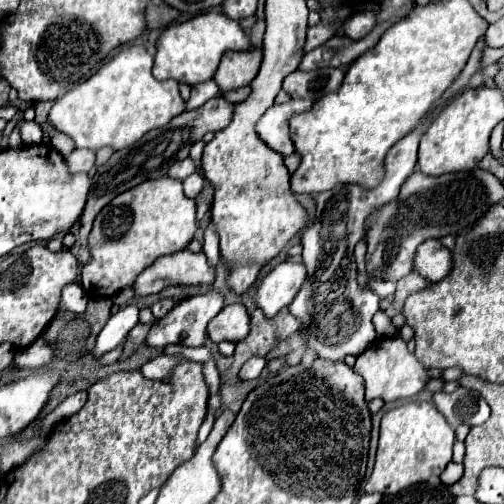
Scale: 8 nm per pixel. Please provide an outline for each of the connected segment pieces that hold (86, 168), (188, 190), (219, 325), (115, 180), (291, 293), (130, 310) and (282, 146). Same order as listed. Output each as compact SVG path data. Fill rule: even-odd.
M74 150L70 156L66 156L66 166L68 172L72 174L80 174L80 172L90 172L90 168L94 166L94 152L92 150Z
M190 174L184 182L184 194L188 198L196 198L196 194L202 190L202 184L204 184L204 178L200 174Z
M230 304L208 324L208 336L212 342L242 342L250 332L250 316L242 304Z
M216 96L216 98L208 100L202 108L190 110L190 112L182 112L176 118L172 118L164 128L148 132L134 146L114 152L112 158L104 166L100 166L96 170L94 178L92 178L92 188L90 188L90 194L88 194L90 202L86 204L84 214L80 218L82 226L79 229L80 251L78 262L82 266L86 266L90 262L90 253L87 247L88 234L90 234L93 227L96 214L100 212L100 208L104 208L104 204L108 204L114 196L118 196L118 194L122 194L122 192L138 186L140 182L166 176L168 170L170 170L170 166L174 162L186 160L190 156L190 148L192 148L194 142L202 140L204 134L208 134L208 132L220 132L220 130L224 130L232 122L232 118L234 118L234 104L226 102L222 96Z
M282 262L278 264L258 286L256 290L256 304L264 310L268 318L276 316L284 306L296 298L300 286L304 282L306 270L304 264L296 262Z
M128 304L124 308L120 308L118 312L114 312L110 316L110 320L104 324L102 332L98 334L96 346L94 346L94 358L100 358L102 354L116 350L128 336L128 332L138 324L138 314L140 310L134 304Z
M290 100L286 104L274 104L256 124L258 136L276 152L288 156L294 152L290 138L290 118L312 108L312 100Z

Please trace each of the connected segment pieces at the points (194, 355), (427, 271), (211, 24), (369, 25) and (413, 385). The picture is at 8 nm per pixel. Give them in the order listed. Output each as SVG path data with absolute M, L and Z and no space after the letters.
M168 346L164 348L166 354L182 354L186 360L194 360L194 362L206 362L212 358L208 348L186 348L186 346Z
M440 240L424 242L416 252L416 270L430 282L440 282L452 272L452 250L440 244Z
M208 12L208 14L200 14L192 20L186 20L182 24L168 26L162 32L156 48L158 48L158 52L154 58L152 74L158 80L174 78L180 84L194 86L194 84L214 78L214 72L218 70L218 64L228 50L246 52L250 48L250 38L246 36L246 32L242 30L242 26L236 20L228 18L222 12Z
M374 8L356 12L356 14L344 24L344 32L346 32L352 40L360 40L360 38L364 38L366 34L372 32L372 28L376 26L376 16L378 16L378 12L376 12Z
M400 336L376 340L364 354L358 356L358 360L354 364L354 370L366 382L366 400L368 402L374 400L374 398L382 398L384 402L412 398L420 390L424 390L428 380L430 380L428 366L424 366L412 352L408 352L406 342Z

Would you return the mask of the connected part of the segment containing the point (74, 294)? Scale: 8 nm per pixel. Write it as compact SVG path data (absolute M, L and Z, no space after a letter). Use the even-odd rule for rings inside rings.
M70 282L62 290L62 298L60 298L60 304L58 304L56 312L66 312L68 310L68 312L74 312L74 314L82 314L86 310L86 302L88 302L88 296L80 288L80 284Z

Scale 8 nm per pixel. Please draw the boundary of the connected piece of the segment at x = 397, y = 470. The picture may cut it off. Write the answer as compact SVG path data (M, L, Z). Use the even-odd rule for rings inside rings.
M414 400L388 410L382 416L378 456L366 492L396 494L416 482L426 482L432 474L442 474L452 458L454 440L454 428L432 402Z

